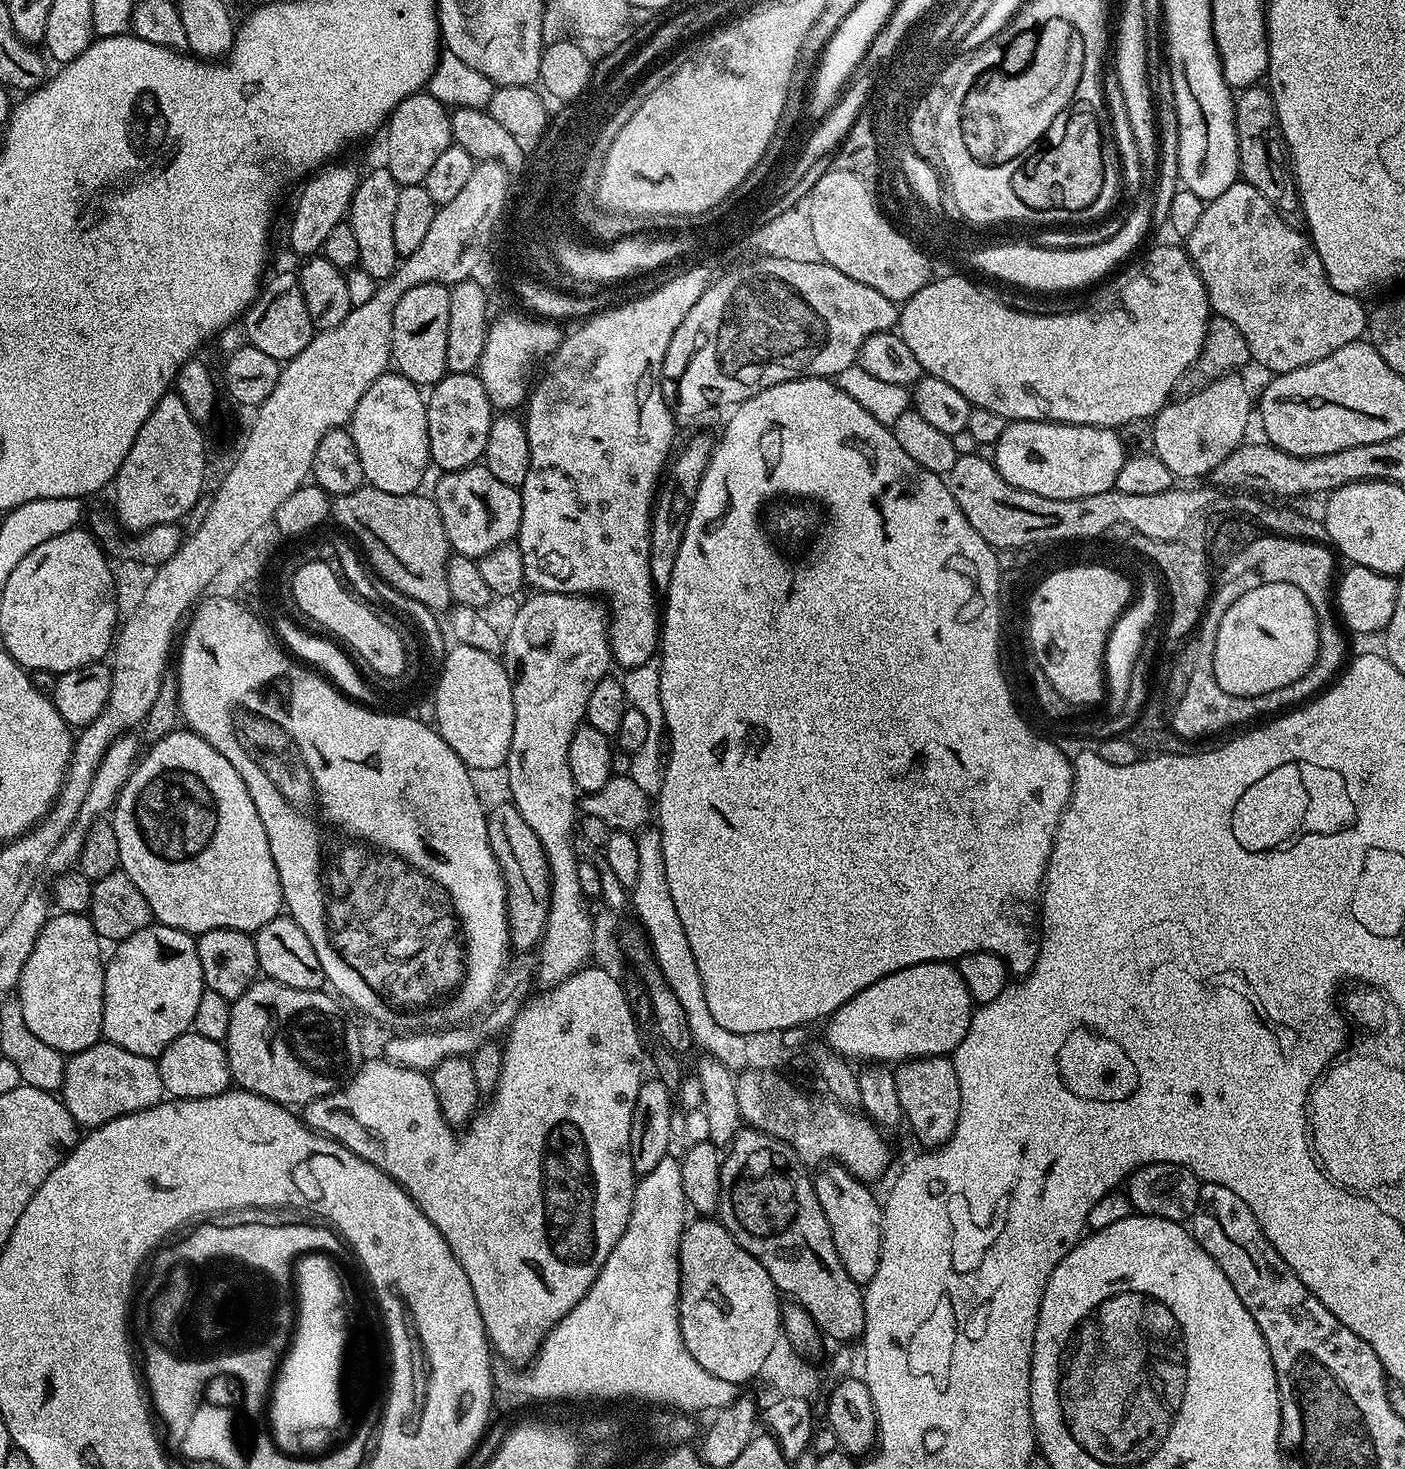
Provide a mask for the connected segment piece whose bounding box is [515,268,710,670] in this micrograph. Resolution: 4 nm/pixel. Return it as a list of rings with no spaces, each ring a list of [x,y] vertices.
[[[688,268],[685,272],[680,272],[677,276],[672,276],[665,282],[661,288],[656,288],[653,292],[648,292],[645,296],[640,296],[637,300],[625,299],[623,302],[617,304],[615,307],[608,307],[604,311],[598,312],[595,315],[587,317],[572,333],[565,335],[561,339],[560,347],[552,353],[550,359],[547,361],[548,373],[540,380],[540,385],[531,389],[530,395],[526,400],[526,409],[528,408],[528,416],[526,415],[526,427],[528,430],[528,441],[530,442],[530,470],[526,470],[526,482],[521,484],[518,491],[522,498],[522,522],[520,523],[520,533],[515,538],[515,543],[519,545],[522,554],[522,564],[525,566],[525,581],[529,585],[533,584],[533,589],[542,592],[561,592],[562,594],[570,594],[571,596],[591,596],[595,597],[599,594],[601,597],[608,596],[606,599],[606,608],[610,613],[610,623],[608,625],[608,641],[612,647],[612,659],[617,665],[621,664],[621,669],[627,670],[634,666],[642,666],[642,662],[646,662],[651,656],[657,655],[658,645],[660,642],[660,634],[662,631],[662,608],[658,603],[656,605],[656,597],[658,597],[658,591],[655,585],[652,584],[650,574],[650,534],[652,533],[652,510],[654,507],[654,501],[658,495],[658,489],[661,487],[662,480],[659,480],[659,476],[666,472],[666,465],[669,463],[670,454],[668,458],[668,451],[672,448],[672,439],[676,436],[676,424],[674,419],[674,413],[671,408],[668,407],[668,403],[664,400],[664,391],[660,385],[660,379],[662,378],[662,366],[664,365],[664,359],[666,358],[666,350],[670,346],[670,338],[674,334],[674,330],[678,330],[678,326],[682,326],[682,318],[686,318],[686,314],[690,314],[690,306],[694,306],[694,302],[698,302],[698,298],[702,298],[702,294],[707,290],[710,283],[710,275],[704,268]]]

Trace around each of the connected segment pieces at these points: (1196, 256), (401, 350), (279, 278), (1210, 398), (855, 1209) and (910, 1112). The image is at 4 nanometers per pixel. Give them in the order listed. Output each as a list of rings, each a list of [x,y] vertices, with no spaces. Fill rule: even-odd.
[[[1240,178],[1230,186],[1230,190],[1225,190],[1223,194],[1218,194],[1218,198],[1205,203],[1198,226],[1194,226],[1194,230],[1186,238],[1188,257],[1192,260],[1192,265],[1196,267],[1206,286],[1209,309],[1215,315],[1227,318],[1229,322],[1234,322],[1234,326],[1238,326],[1242,338],[1246,338],[1249,357],[1253,361],[1257,360],[1262,367],[1269,368],[1269,373],[1272,374],[1298,370],[1302,366],[1310,366],[1314,362],[1318,362],[1322,358],[1330,358],[1330,354],[1334,354],[1334,350],[1342,350],[1342,346],[1361,339],[1368,330],[1368,312],[1360,305],[1363,303],[1357,297],[1342,294],[1338,290],[1334,290],[1334,286],[1330,286],[1328,275],[1322,266],[1322,258],[1318,258],[1318,250],[1313,246],[1311,239],[1301,229],[1300,233],[1298,229],[1291,228],[1287,223],[1291,224],[1277,208],[1270,202],[1266,202],[1266,198],[1262,198],[1262,194],[1258,194],[1258,190],[1254,190],[1254,186],[1250,186],[1243,178]]]
[[[422,284],[406,290],[394,306],[392,360],[397,373],[419,386],[436,384],[448,372],[447,323],[450,322],[449,289],[443,284]]]
[[[292,271],[271,276],[263,281],[255,300],[243,314],[243,339],[258,350],[270,354],[270,358],[287,362],[302,354],[302,350],[306,350],[314,335],[314,329],[310,322],[310,310],[306,310],[306,298],[302,298],[299,275]]]
[[[1229,374],[1220,376],[1205,384],[1202,390],[1188,392],[1184,397],[1173,399],[1165,404],[1161,412],[1156,413],[1152,420],[1154,430],[1155,455],[1170,466],[1173,477],[1182,479],[1184,482],[1192,482],[1195,476],[1207,477],[1235,448],[1239,448],[1245,443],[1248,432],[1248,419],[1254,416],[1254,400],[1248,397],[1248,388],[1244,385],[1244,380],[1240,374]]]
[[[829,1162],[815,1173],[814,1183],[818,1202],[822,1206],[822,1214],[826,1214],[826,1222],[830,1222],[830,1234],[834,1238],[834,1250],[838,1258],[842,1258],[842,1266],[846,1266],[846,1274],[854,1278],[854,1282],[866,1286],[870,1278],[874,1278],[874,1270],[878,1270],[880,1261],[880,1218],[882,1204],[872,1197],[867,1183],[857,1180],[849,1174],[843,1164]]]
[[[929,1056],[905,1060],[895,1069],[898,1086],[898,1102],[904,1111],[906,1124],[912,1127],[916,1140],[924,1150],[942,1147],[954,1134],[962,1090],[958,1086],[958,1074],[948,1056]]]

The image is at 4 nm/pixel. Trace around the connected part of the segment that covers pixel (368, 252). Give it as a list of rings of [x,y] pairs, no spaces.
[[[380,166],[373,172],[364,172],[357,184],[352,201],[348,207],[346,222],[358,242],[358,267],[366,270],[370,278],[377,282],[388,280],[395,274],[398,257],[394,250],[394,209],[398,202],[401,185],[397,184],[394,174],[387,166]]]

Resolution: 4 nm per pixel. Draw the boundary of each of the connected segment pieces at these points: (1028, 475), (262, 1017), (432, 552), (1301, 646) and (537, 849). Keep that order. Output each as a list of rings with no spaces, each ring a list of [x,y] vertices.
[[[1013,420],[1005,423],[1002,438],[998,438],[991,449],[990,459],[998,474],[1002,474],[1010,486],[1018,486],[1018,490],[1030,490],[1030,494],[1042,494],[1042,498],[1073,500],[1113,491],[1126,453],[1119,431],[1111,428],[1095,428],[1092,424],[1058,424],[1050,420]]]
[[[257,978],[246,994],[231,1001],[226,1047],[228,1065],[237,1089],[258,1094],[274,1104],[303,1106],[314,1098],[338,1091],[355,1076],[362,1063],[360,1036],[355,1026],[344,1017],[341,1001],[335,995],[327,996],[326,993],[324,990],[298,990],[267,978]]]
[[[362,486],[350,494],[335,497],[330,516],[353,536],[351,539],[358,545],[363,559],[377,577],[380,575],[383,583],[422,602],[422,606],[444,610],[453,603],[447,586],[448,539],[435,499],[431,495],[420,495],[416,492],[388,494],[384,490]]]
[[[1257,583],[1250,590],[1250,594],[1242,594],[1230,610],[1222,617],[1222,626],[1218,626],[1216,643],[1212,645],[1214,658],[1214,678],[1226,694],[1234,695],[1260,695],[1273,692],[1279,688],[1288,688],[1290,682],[1302,678],[1306,670],[1316,657],[1318,650],[1318,626],[1316,615],[1306,602],[1306,594],[1298,590],[1298,586],[1289,584]]]
[[[511,802],[488,812],[488,837],[500,873],[504,875],[504,887],[508,890],[508,935],[511,947],[535,949],[544,936],[552,889],[542,842],[538,842],[538,834],[526,826],[526,818],[518,814]]]

